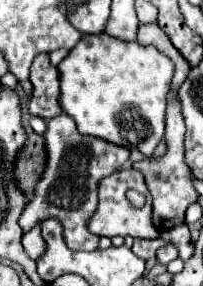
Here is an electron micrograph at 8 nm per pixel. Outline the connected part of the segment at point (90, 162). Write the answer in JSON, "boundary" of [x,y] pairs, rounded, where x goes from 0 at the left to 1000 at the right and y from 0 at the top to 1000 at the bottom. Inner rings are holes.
{"boundary":[[[300,399],[232,420],[232,587],[212,622],[172,657],[172,692],[133,713],[123,741],[94,762],[113,811],[163,804],[232,762],[281,762],[310,790],[320,853],[350,874],[468,874],[488,825],[448,818],[429,783],[478,734],[478,650],[507,622],[586,594],[616,559],[635,559],[635,524],[606,510],[557,510],[498,483],[409,476],[379,462],[360,413]]]}

